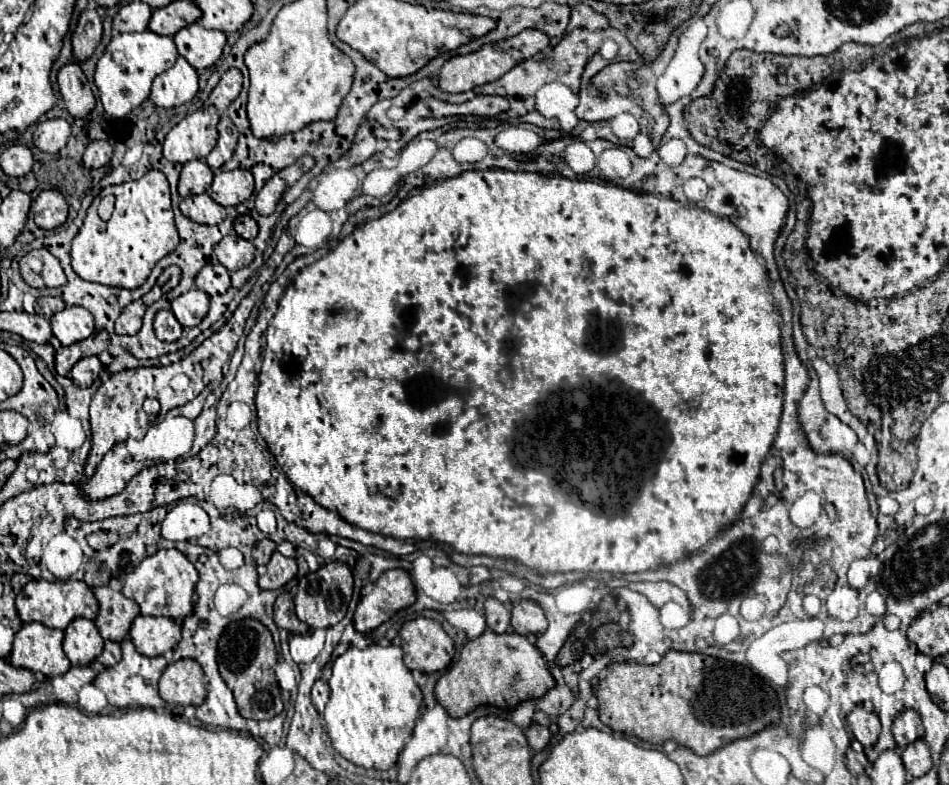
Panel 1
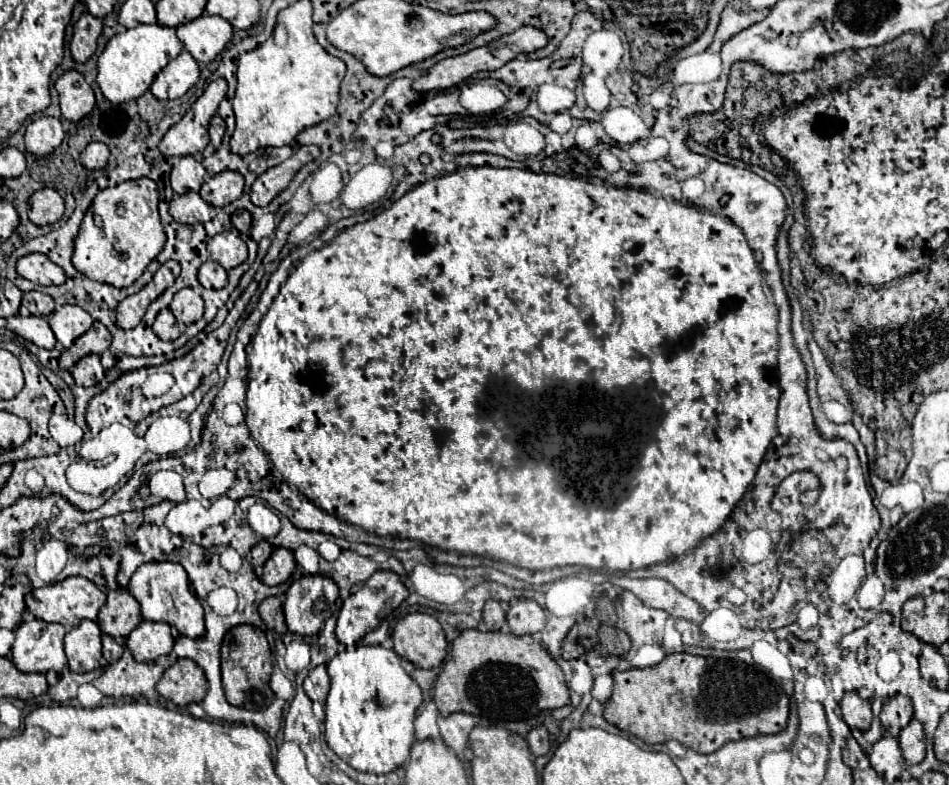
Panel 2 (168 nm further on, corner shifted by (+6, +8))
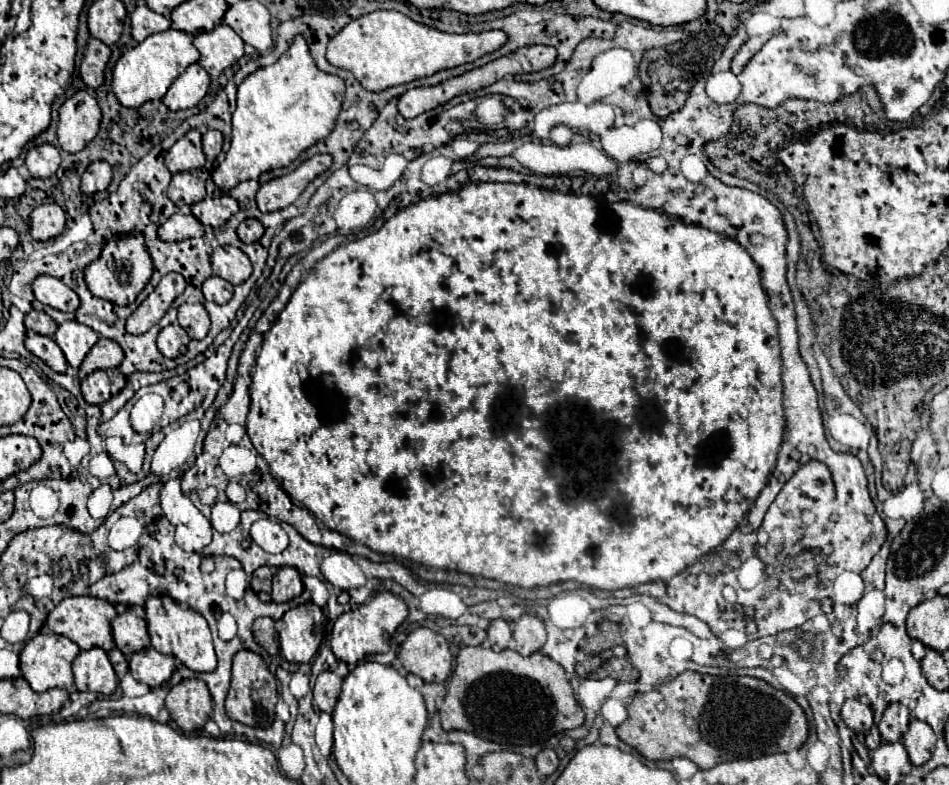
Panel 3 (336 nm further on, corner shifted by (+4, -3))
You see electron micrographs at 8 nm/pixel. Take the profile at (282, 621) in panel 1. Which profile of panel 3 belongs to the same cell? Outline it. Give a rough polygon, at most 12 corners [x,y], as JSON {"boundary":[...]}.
{"boundary":[[257,618],[253,636],[269,654],[279,652],[273,618]]}

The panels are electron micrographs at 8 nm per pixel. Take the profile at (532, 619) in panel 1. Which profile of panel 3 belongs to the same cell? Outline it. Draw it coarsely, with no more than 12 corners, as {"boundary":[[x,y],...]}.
{"boundary":[[523,614],[513,624],[515,650],[529,656],[545,644],[541,618]]}

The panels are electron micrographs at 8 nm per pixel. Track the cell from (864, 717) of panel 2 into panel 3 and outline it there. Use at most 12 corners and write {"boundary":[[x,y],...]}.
{"boundary":[[845,700],[841,718],[853,732],[867,734],[873,710],[861,700]]}

